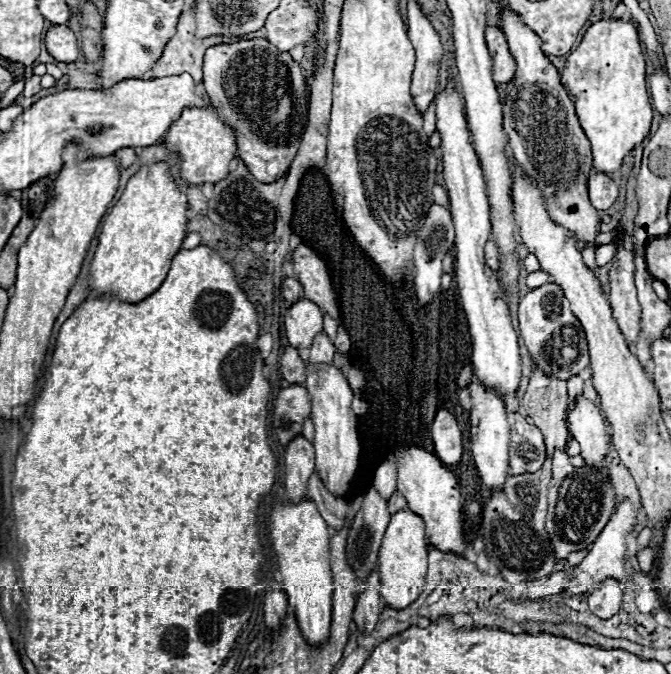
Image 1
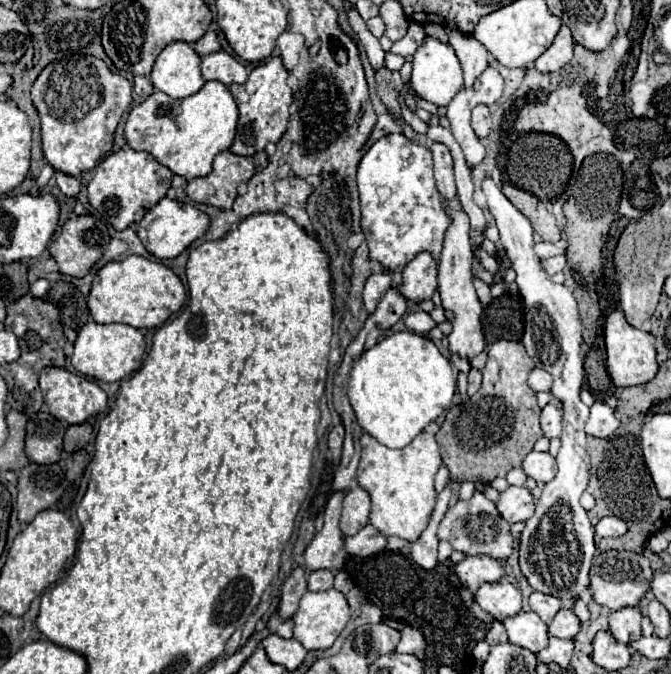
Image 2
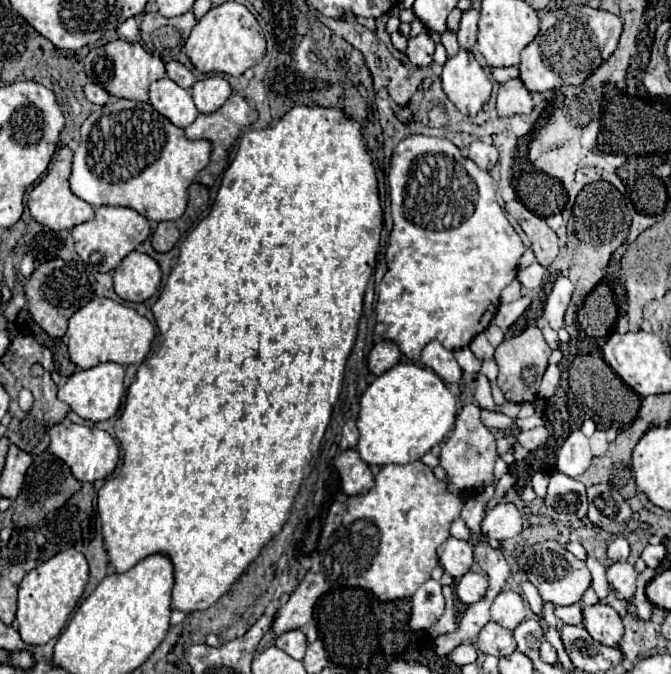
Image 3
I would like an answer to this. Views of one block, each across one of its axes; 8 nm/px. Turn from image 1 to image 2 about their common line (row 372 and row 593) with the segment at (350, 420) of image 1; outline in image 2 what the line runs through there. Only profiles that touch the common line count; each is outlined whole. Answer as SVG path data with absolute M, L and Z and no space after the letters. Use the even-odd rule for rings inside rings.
M330 588L324 592L306 592L300 600L300 608L294 614L294 638L306 648L306 650L326 650L334 644L334 640L340 636L342 628L350 620L350 608L342 592Z

